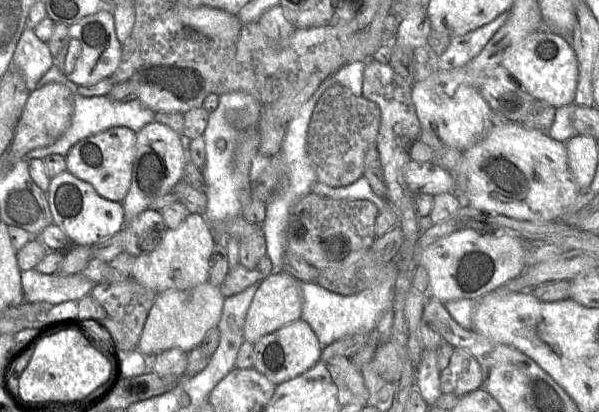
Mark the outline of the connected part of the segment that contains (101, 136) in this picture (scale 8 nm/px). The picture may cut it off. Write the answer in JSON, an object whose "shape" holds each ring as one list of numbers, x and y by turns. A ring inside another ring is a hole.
{"shape":[[123,126,111,127,88,136,74,144,66,155,67,171,90,183,102,197,122,202,131,184,136,142,137,133]]}

